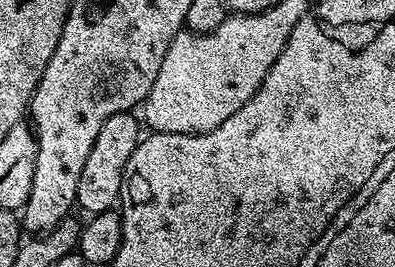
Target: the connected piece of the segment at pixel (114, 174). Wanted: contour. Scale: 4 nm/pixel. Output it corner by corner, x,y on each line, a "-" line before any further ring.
134,112
109,115
97,139
93,139
93,147
89,151
89,159
85,159
85,167
81,171
81,179
77,179
75,199
78,208
83,208
87,215
105,213
116,208
123,191
125,167
139,146
141,140
141,121

